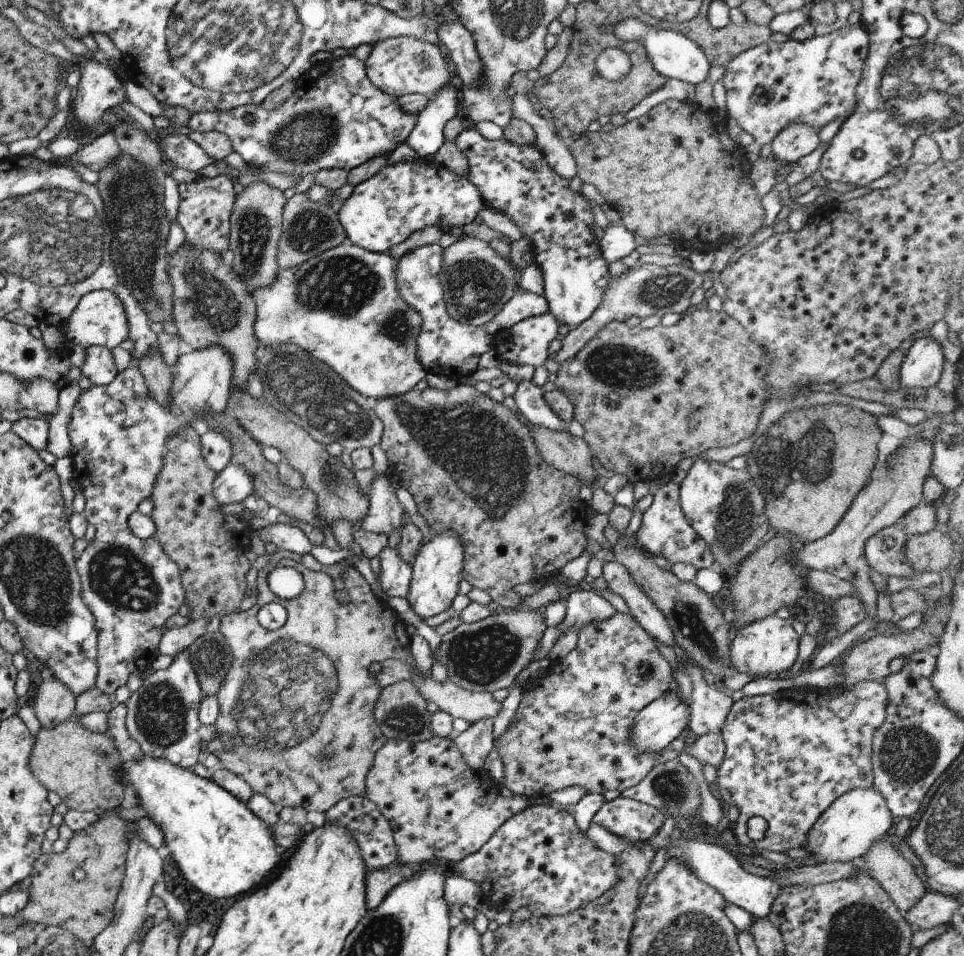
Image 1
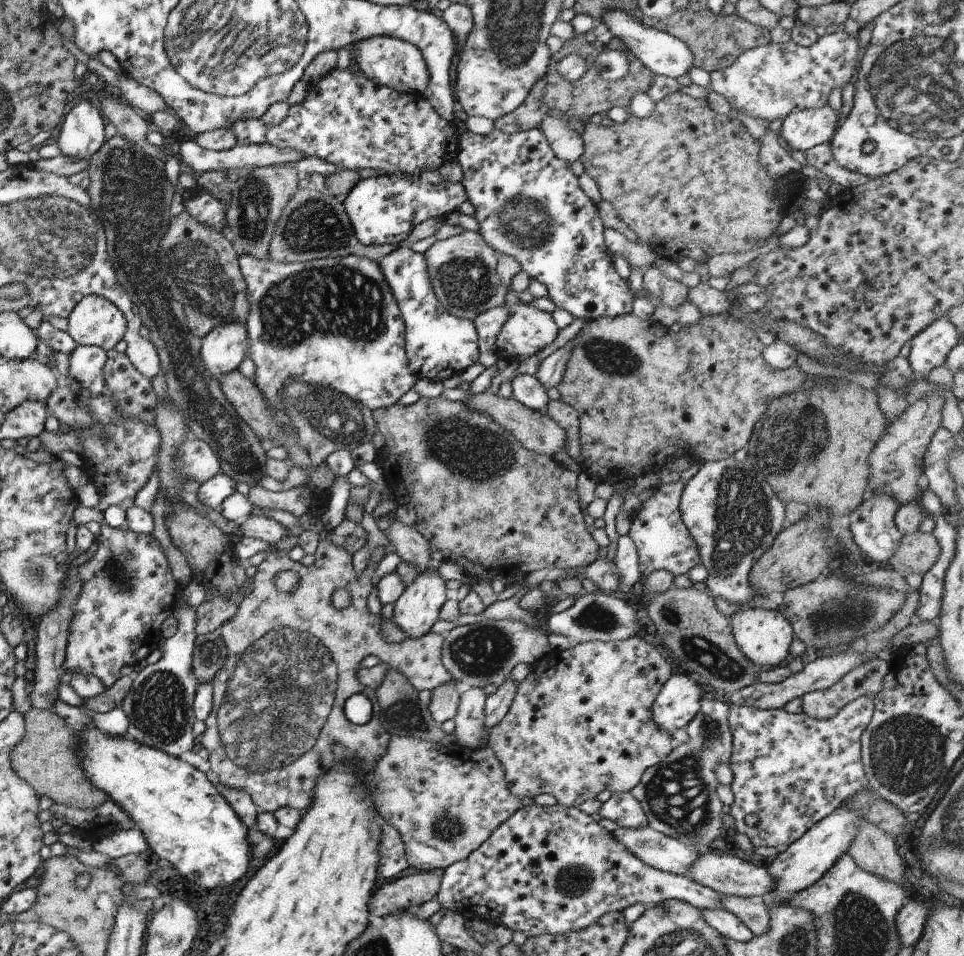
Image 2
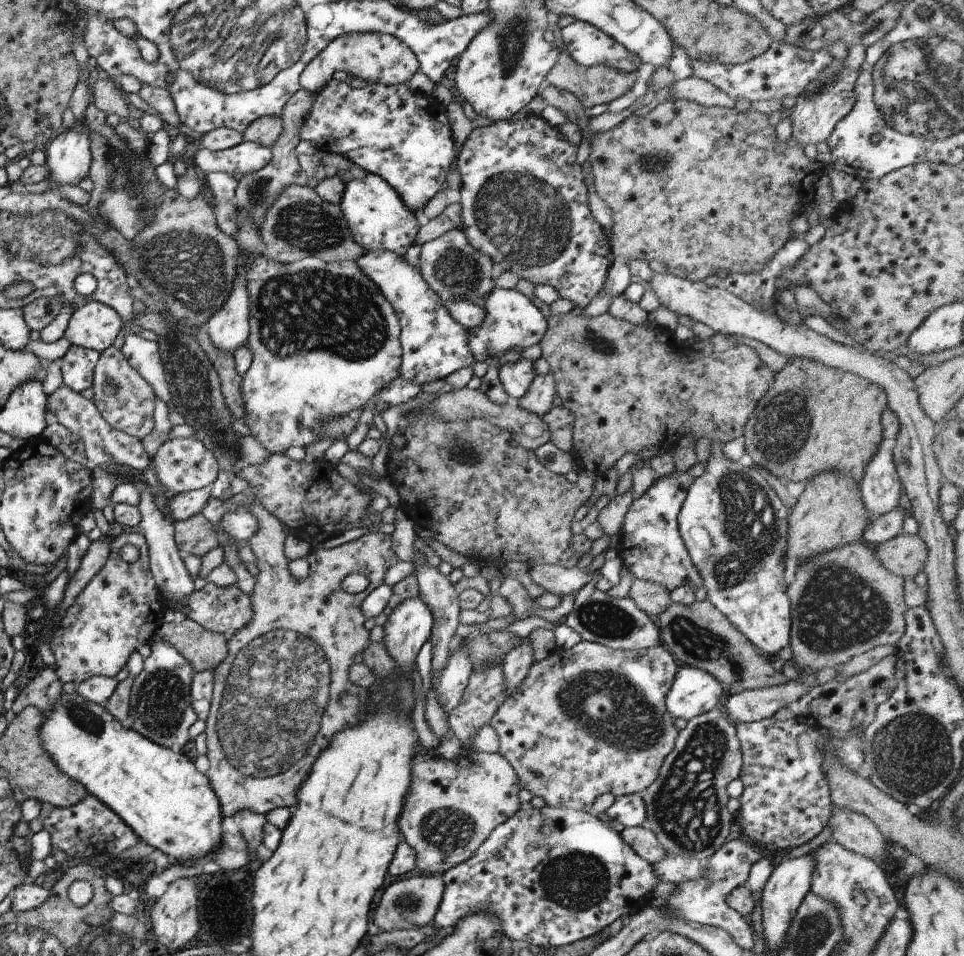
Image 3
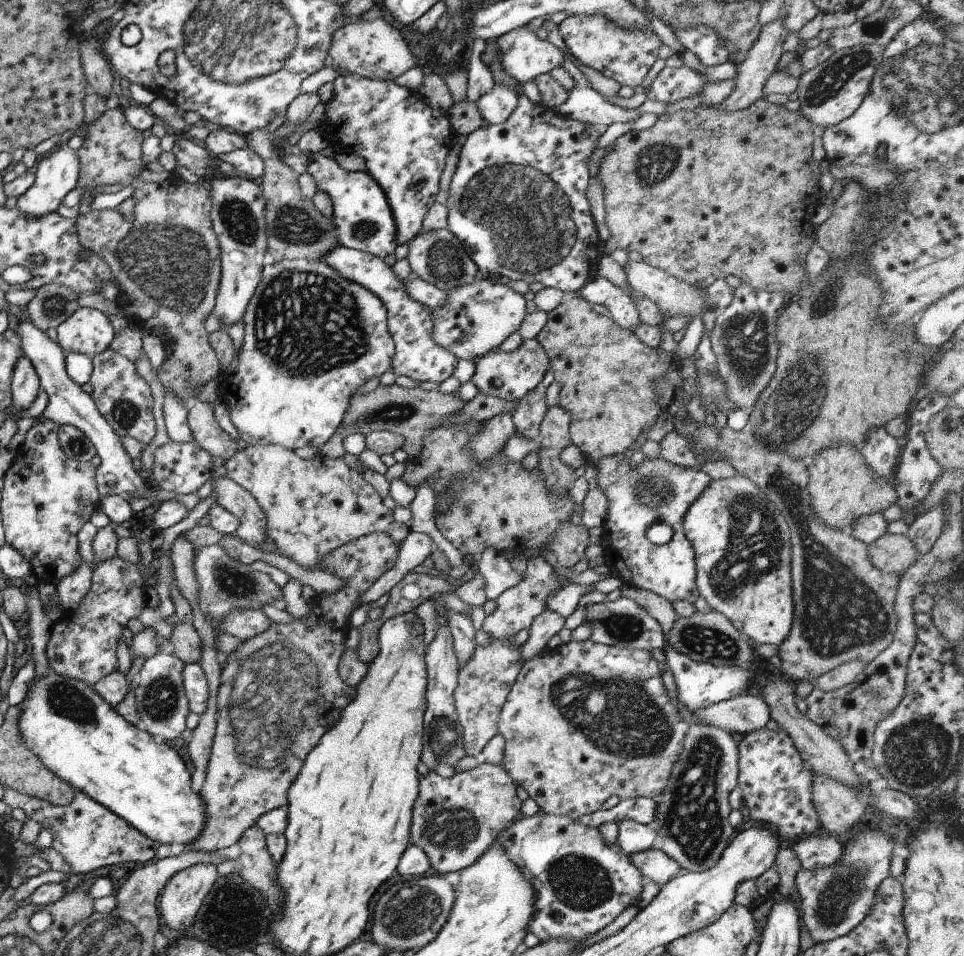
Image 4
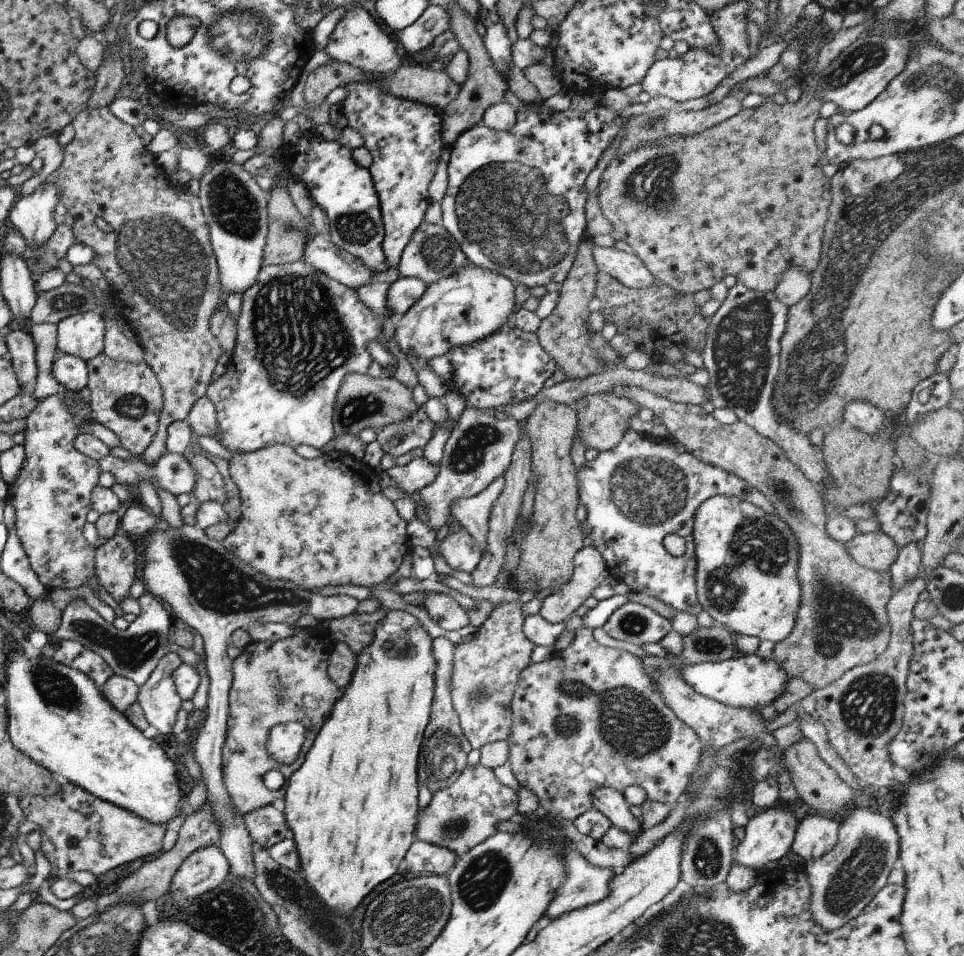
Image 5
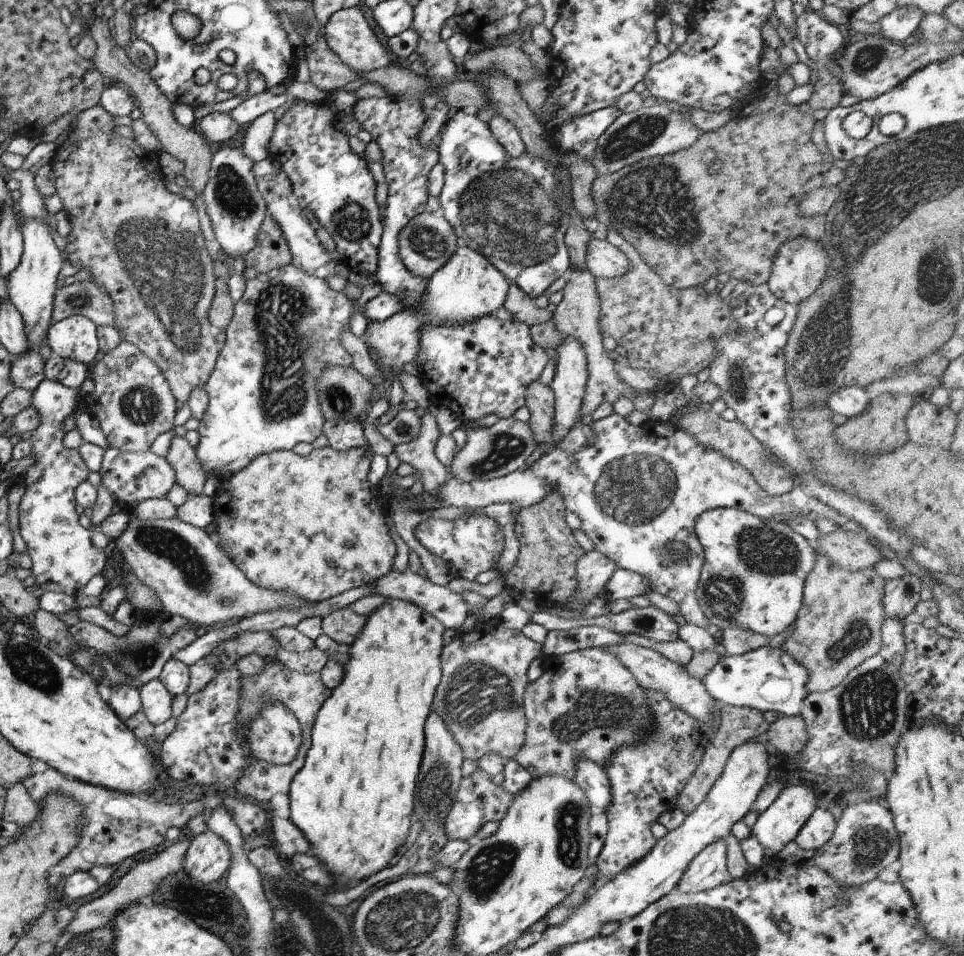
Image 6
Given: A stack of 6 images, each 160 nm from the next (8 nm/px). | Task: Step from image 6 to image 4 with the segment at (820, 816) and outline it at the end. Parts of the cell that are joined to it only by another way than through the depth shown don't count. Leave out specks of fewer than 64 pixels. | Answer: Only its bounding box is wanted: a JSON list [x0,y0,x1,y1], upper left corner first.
[791,831,842,870]

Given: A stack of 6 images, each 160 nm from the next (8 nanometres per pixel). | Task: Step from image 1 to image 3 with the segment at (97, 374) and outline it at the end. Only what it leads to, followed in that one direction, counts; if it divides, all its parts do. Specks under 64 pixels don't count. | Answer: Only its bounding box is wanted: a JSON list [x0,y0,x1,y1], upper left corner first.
[61,345,99,393]

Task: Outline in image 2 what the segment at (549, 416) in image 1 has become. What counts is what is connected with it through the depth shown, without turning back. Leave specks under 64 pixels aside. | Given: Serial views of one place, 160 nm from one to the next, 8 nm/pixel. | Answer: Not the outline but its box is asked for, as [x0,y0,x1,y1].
[510,373,549,411]

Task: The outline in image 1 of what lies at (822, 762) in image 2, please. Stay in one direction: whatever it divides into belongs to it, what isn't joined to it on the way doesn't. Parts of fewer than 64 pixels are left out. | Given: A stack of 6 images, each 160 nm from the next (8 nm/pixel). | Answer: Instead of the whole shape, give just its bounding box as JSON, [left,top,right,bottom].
[716,680,886,853]

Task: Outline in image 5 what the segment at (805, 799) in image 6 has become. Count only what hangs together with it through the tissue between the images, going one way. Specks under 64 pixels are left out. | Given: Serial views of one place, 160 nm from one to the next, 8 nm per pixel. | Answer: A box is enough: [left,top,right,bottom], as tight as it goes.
[733,805,797,874]

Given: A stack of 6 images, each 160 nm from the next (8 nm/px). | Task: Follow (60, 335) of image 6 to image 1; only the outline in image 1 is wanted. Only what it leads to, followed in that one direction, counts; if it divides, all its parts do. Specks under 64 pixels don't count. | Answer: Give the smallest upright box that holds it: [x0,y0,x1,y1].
[65,289,128,350]

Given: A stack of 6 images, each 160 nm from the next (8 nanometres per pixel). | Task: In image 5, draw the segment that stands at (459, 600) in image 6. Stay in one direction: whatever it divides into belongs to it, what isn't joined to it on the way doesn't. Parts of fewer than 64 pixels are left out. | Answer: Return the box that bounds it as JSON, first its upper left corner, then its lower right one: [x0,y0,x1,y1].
[420,591,469,629]

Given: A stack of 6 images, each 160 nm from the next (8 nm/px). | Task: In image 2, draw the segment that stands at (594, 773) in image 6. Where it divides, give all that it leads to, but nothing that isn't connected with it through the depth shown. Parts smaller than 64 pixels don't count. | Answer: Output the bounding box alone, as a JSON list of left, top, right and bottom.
[612,826,701,876]

